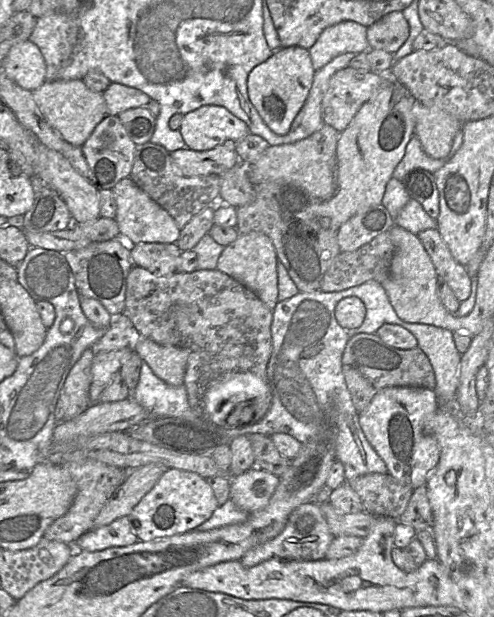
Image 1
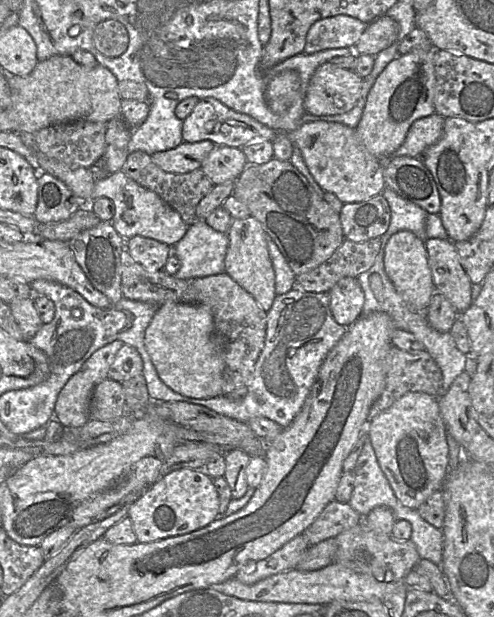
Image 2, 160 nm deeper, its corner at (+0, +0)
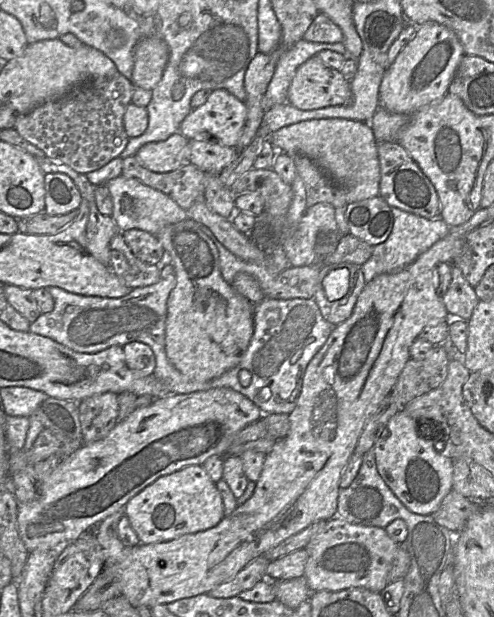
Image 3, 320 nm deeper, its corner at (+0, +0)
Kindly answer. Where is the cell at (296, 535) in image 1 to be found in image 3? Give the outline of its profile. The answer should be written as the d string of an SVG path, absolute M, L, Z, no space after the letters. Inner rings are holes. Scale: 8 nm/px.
M264 556L254 559L231 580L220 584L207 594L214 598L230 598L252 589L258 582L267 579L266 570L269 562Z

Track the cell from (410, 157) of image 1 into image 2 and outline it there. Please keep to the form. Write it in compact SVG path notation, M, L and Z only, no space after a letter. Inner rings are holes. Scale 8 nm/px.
M437 113L417 119L410 126L404 142L391 155L420 157L425 150L436 143L443 133L445 118Z

